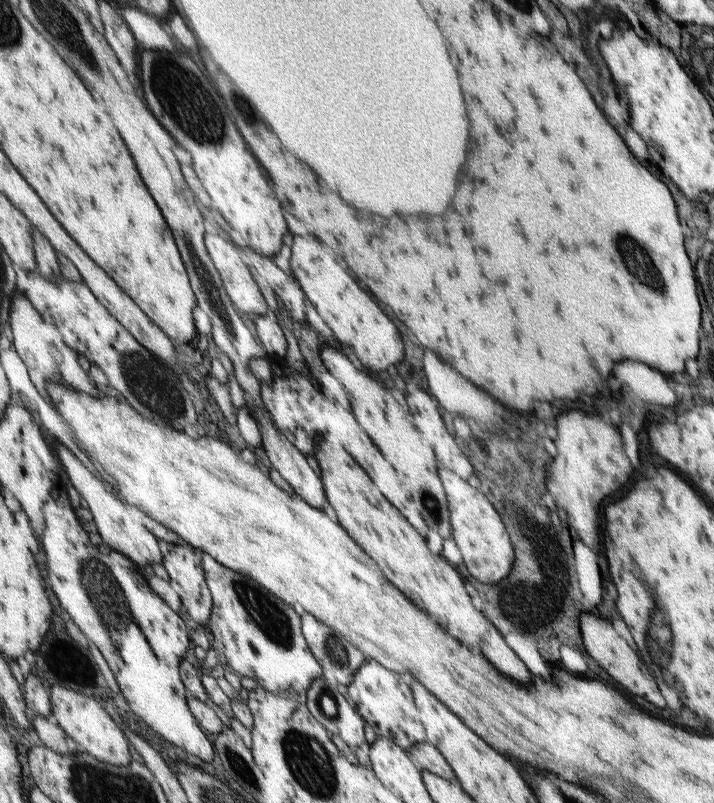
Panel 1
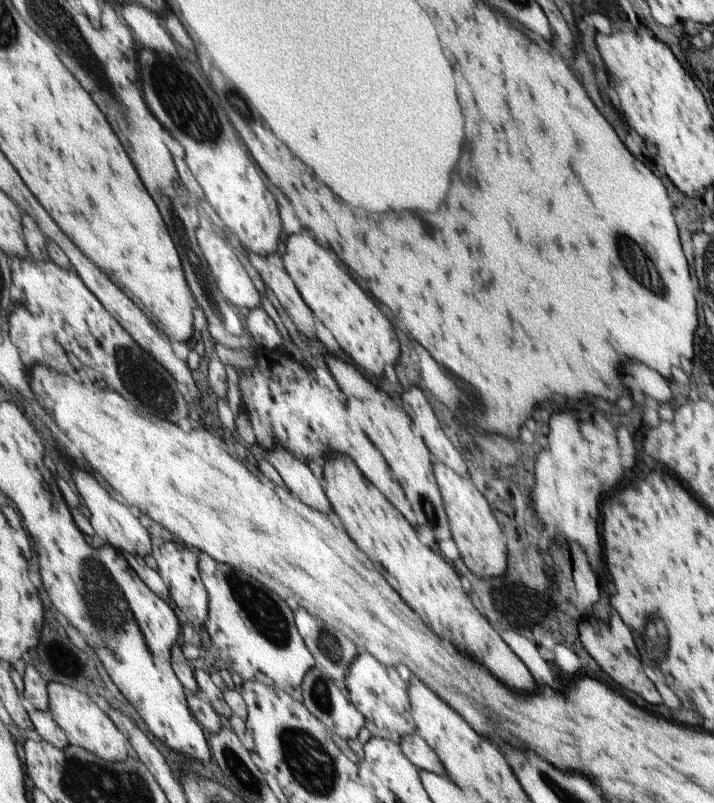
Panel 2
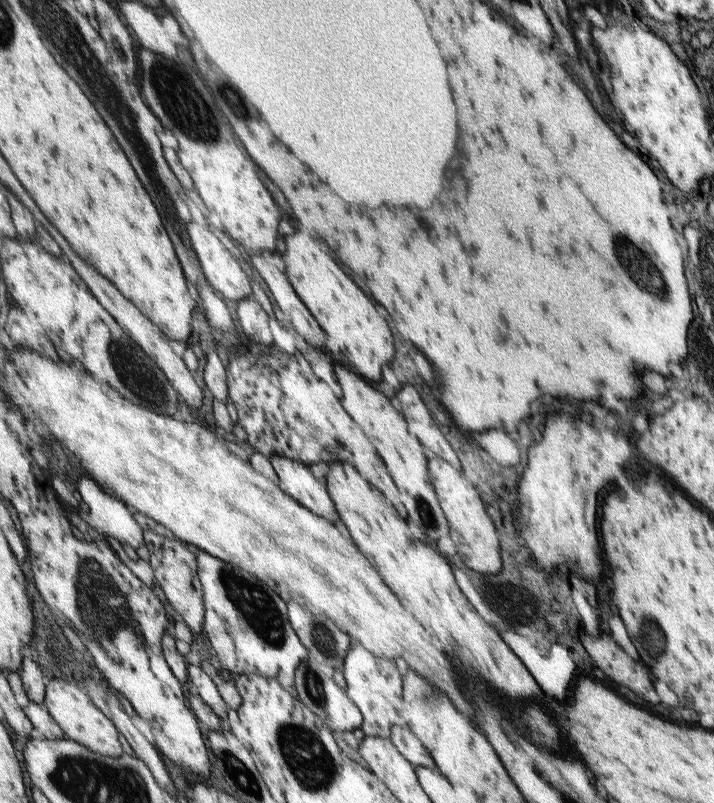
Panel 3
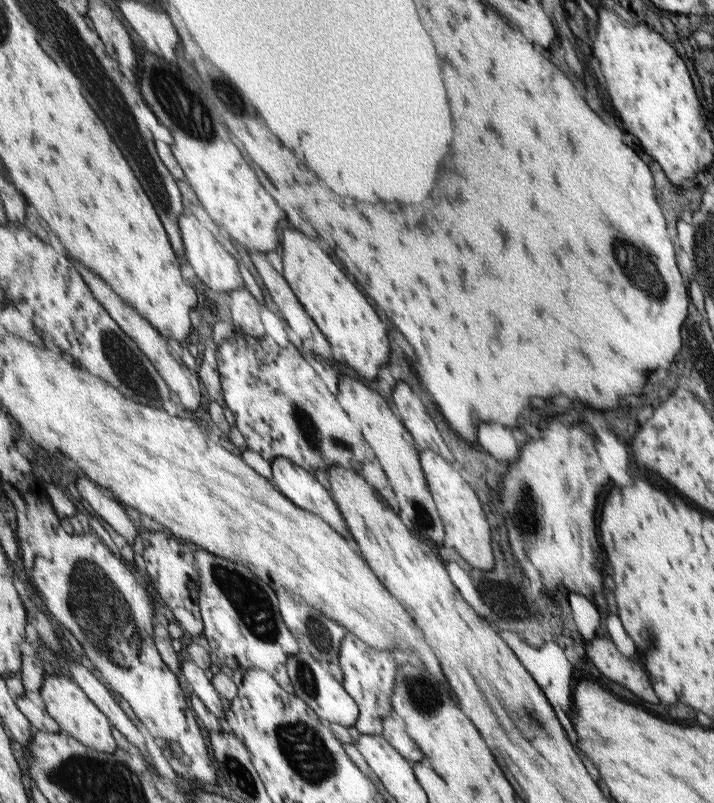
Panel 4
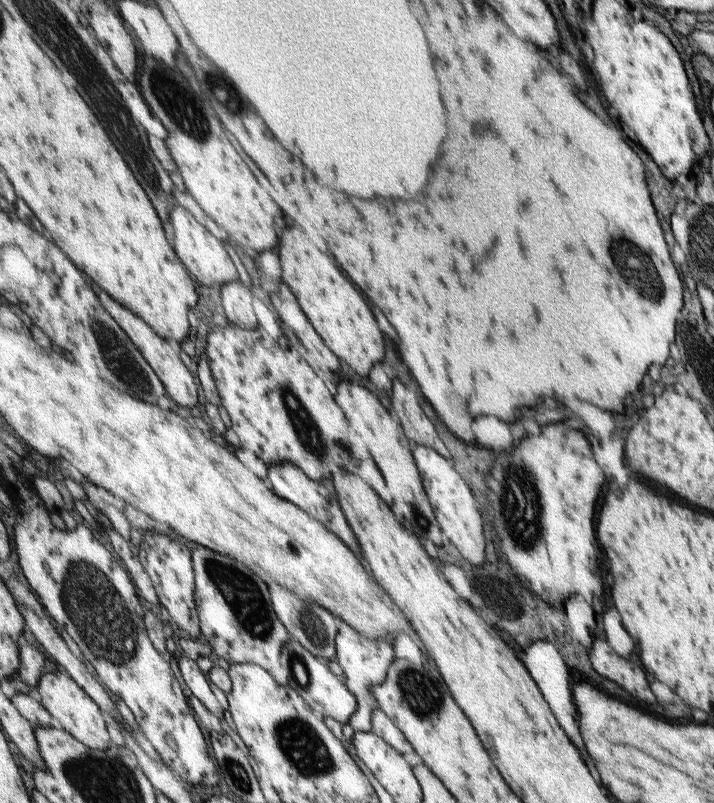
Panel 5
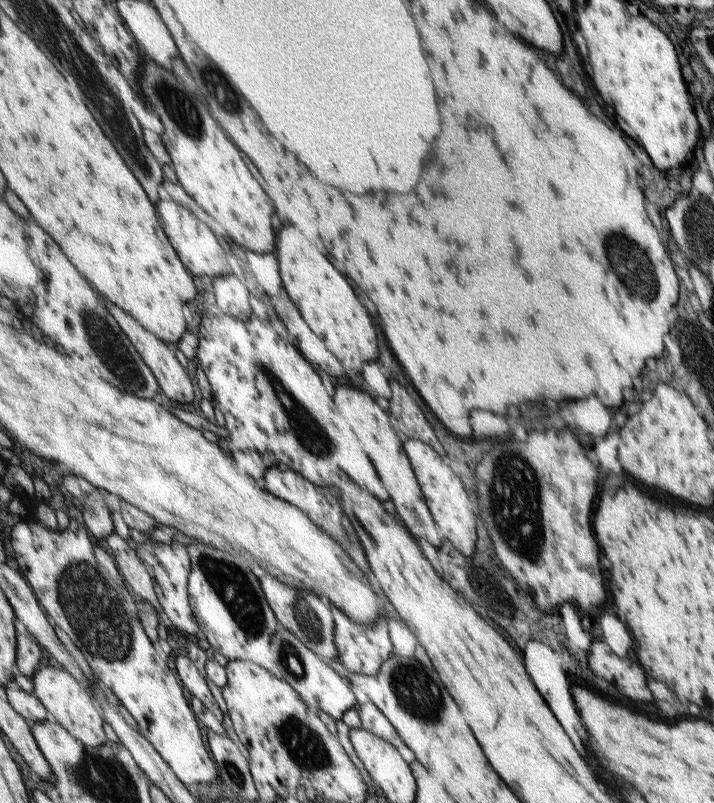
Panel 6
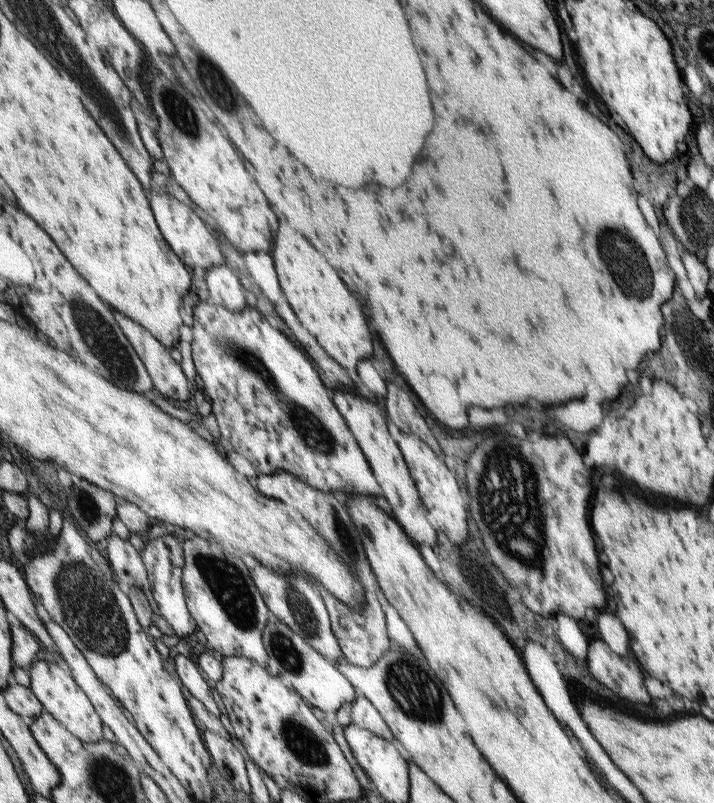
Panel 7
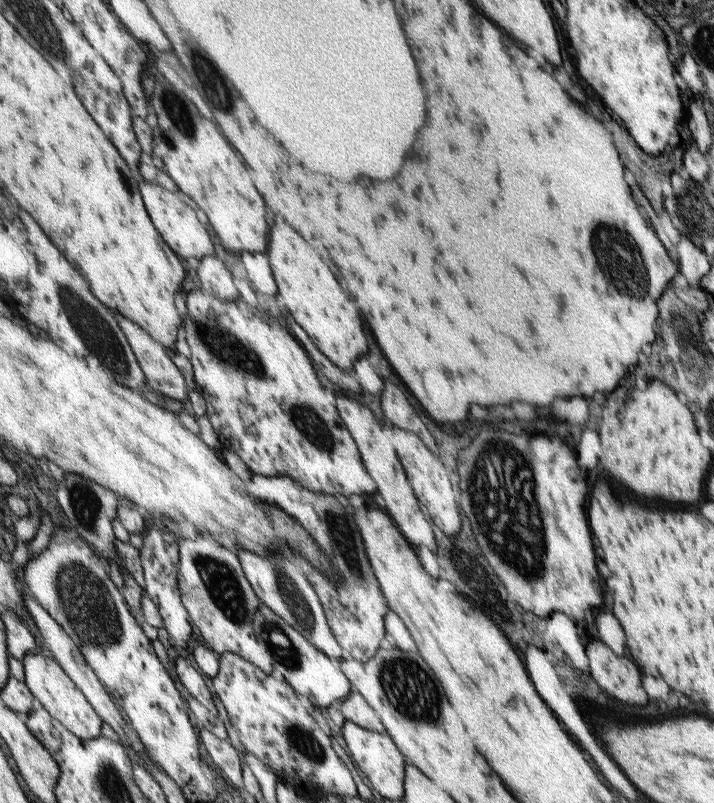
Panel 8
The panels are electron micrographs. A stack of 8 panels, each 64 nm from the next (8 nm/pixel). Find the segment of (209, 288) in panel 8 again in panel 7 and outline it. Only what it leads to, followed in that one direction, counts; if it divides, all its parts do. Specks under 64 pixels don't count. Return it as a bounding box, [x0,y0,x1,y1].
[204,266,250,312]

